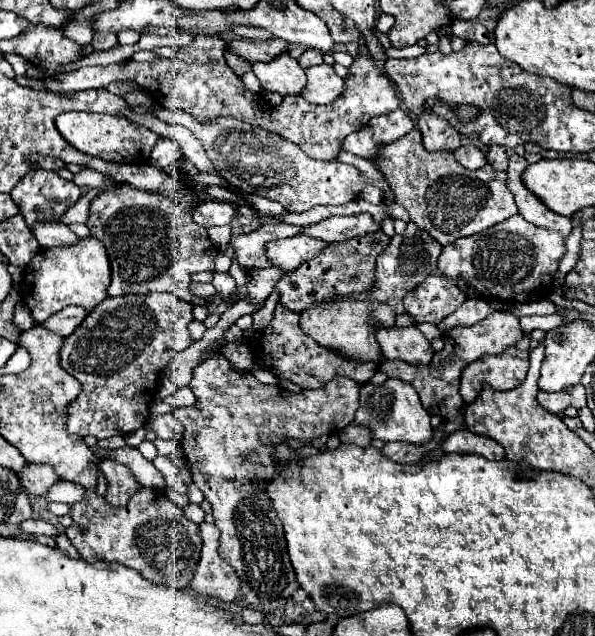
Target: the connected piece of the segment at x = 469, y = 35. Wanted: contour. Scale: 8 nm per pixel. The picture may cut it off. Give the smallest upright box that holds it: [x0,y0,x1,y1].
[452,20,488,44]

